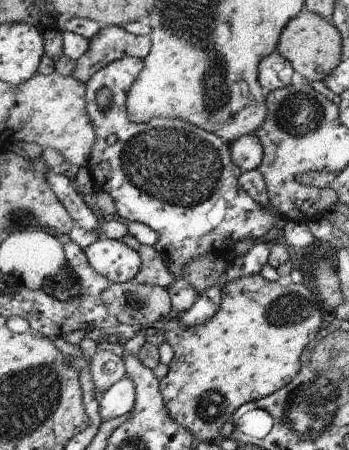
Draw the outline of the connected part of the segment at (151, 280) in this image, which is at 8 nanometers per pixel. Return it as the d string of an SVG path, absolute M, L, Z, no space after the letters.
M126 235L122 241L141 255L141 271L135 277L135 283L147 283L166 288L174 281L172 279L174 275L164 265L164 258L158 253L157 247L144 246L130 235Z

